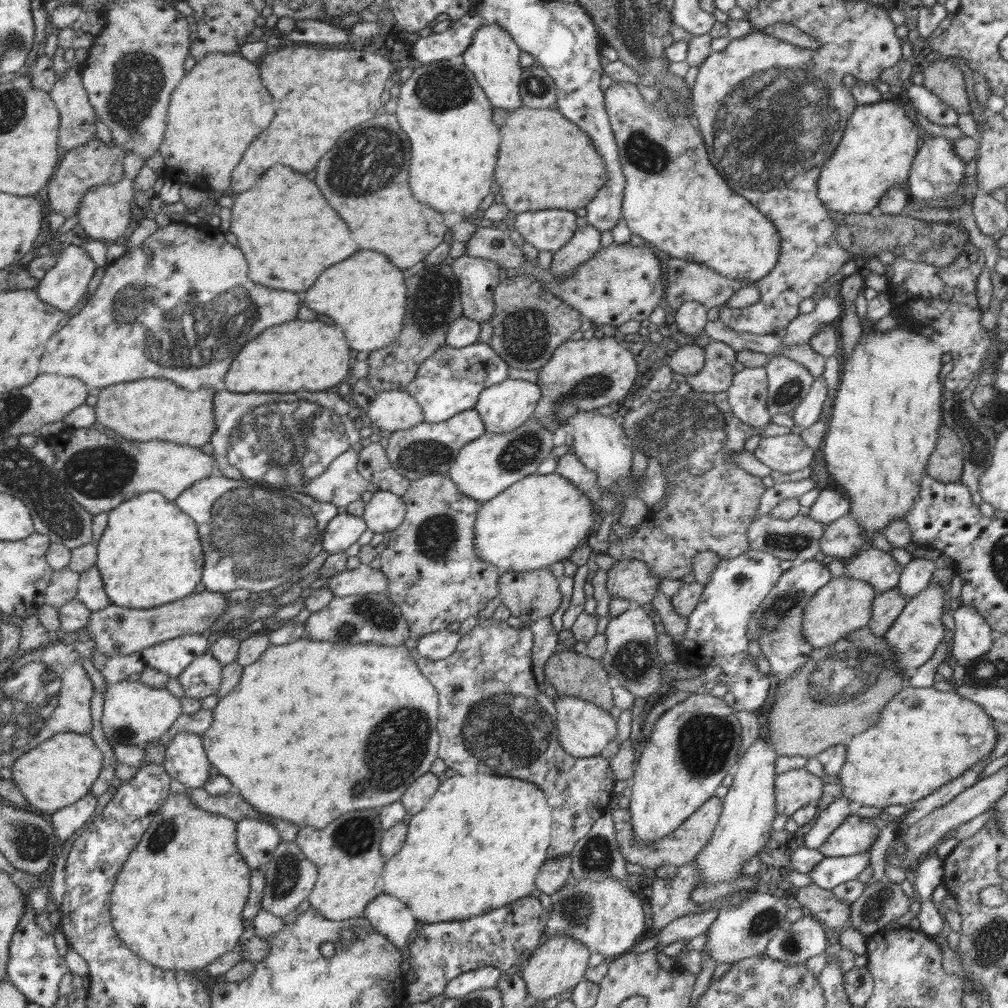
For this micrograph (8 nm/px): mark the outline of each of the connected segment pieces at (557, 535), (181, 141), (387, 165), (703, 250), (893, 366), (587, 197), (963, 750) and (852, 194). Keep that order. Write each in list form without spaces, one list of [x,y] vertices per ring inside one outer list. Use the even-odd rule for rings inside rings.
[[[556,472],[525,476],[492,500],[484,501],[474,524],[474,551],[503,572],[521,573],[564,562],[597,528],[597,504]]]
[[[210,52],[197,61],[190,71],[186,71],[171,96],[167,114],[168,128],[159,149],[164,159],[165,175],[181,185],[226,192],[230,186],[230,174],[242,160],[242,154],[276,116],[274,100],[260,80],[258,62],[242,57],[239,52]]]
[[[384,111],[378,114],[380,116],[370,118],[342,134],[338,144],[330,152],[326,152],[324,160],[320,158],[314,182],[318,184],[330,206],[346,220],[358,246],[382,252],[396,267],[402,266],[404,272],[419,261],[424,261],[424,258],[444,240],[449,229],[444,223],[444,213],[418,202],[410,192],[410,142],[407,134],[401,129],[397,116]]]
[[[614,81],[604,91],[606,113],[615,137],[622,171],[626,178],[622,216],[632,233],[646,239],[663,257],[674,257],[712,268],[717,274],[750,284],[770,275],[780,258],[780,233],[758,208],[744,196],[732,192],[710,163],[705,143],[686,116],[674,116],[668,108],[650,104],[642,98],[634,83]]]
[[[894,327],[890,331],[877,331],[862,335],[862,339],[854,345],[852,349],[852,356],[841,362],[841,373],[839,385],[836,391],[836,398],[833,402],[831,415],[826,420],[827,434],[824,436],[826,442],[824,448],[824,460],[826,462],[826,470],[834,478],[836,482],[835,488],[844,493],[850,499],[850,515],[860,523],[864,537],[870,544],[874,534],[884,532],[886,525],[894,519],[904,519],[906,512],[912,509],[918,491],[920,491],[920,479],[926,472],[927,462],[936,448],[937,438],[939,435],[939,426],[943,423],[942,415],[942,400],[943,400],[943,382],[940,382],[940,370],[942,370],[942,356],[944,356],[944,349],[936,341],[928,339],[928,337],[919,334],[918,332],[904,329],[904,327]]]
[[[520,106],[508,112],[502,126],[496,180],[510,211],[565,209],[575,212],[585,208],[606,187],[609,177],[603,157],[588,140],[589,136],[556,108]]]
[[[908,686],[904,691],[896,694],[890,703],[884,706],[884,710],[880,712],[880,720],[870,726],[868,730],[861,732],[859,735],[855,735],[848,743],[847,746],[847,756],[846,763],[844,767],[839,772],[839,778],[841,780],[840,785],[842,786],[842,796],[848,797],[850,801],[860,802],[862,806],[876,806],[878,808],[886,808],[887,806],[892,806],[893,804],[903,804],[910,807],[912,804],[916,804],[917,800],[928,796],[928,794],[934,794],[940,786],[956,780],[958,776],[962,776],[962,772],[966,772],[969,768],[973,768],[980,762],[987,760],[992,752],[995,750],[996,744],[998,742],[998,731],[996,727],[992,725],[993,718],[982,709],[982,705],[974,703],[972,700],[963,698],[960,694],[956,694],[954,691],[940,692],[936,688],[913,688]],[[914,698],[914,706],[908,704],[908,699]]]
[[[890,100],[859,105],[854,110],[854,114],[850,114],[846,126],[840,146],[820,172],[817,183],[818,197],[828,210],[836,211],[838,214],[846,216],[854,213],[874,213],[882,196],[885,196],[892,187],[904,187],[904,190],[907,190],[910,170],[920,149],[918,144],[920,144],[919,138],[922,132],[904,106]]]

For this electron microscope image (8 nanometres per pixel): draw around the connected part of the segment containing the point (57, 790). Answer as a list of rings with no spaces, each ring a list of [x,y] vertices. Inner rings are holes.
[[[75,732],[54,734],[30,754],[26,752],[12,766],[12,780],[28,799],[29,809],[54,814],[86,796],[96,782],[106,760],[91,735]]]

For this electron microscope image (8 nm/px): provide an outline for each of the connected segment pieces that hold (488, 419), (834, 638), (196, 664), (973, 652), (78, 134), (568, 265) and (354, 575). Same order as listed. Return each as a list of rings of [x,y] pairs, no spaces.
[[[508,377],[485,388],[475,410],[482,417],[486,430],[506,433],[522,426],[534,415],[540,397],[540,387],[536,383]]]
[[[836,577],[830,579],[828,584],[819,588],[810,602],[806,604],[803,614],[803,636],[813,647],[824,648],[835,644],[840,638],[850,632],[866,627],[873,616],[872,600],[877,592],[872,584],[864,579],[852,579],[850,577]]]
[[[210,652],[192,661],[186,671],[178,677],[185,696],[201,699],[211,694],[216,695],[220,689],[222,667]]]
[[[953,605],[952,617],[956,623],[952,655],[961,663],[969,663],[987,654],[993,646],[995,633],[984,616],[971,606]]]
[[[70,62],[64,77],[58,78],[54,88],[49,92],[52,101],[60,113],[59,146],[73,150],[81,145],[86,145],[97,138],[96,113],[88,100],[86,89],[82,85],[82,65]]]
[[[590,223],[576,229],[570,240],[553,253],[551,272],[557,278],[573,274],[580,264],[585,264],[598,251],[600,235],[601,232]]]
[[[361,563],[356,569],[346,569],[330,577],[326,586],[336,597],[381,593],[388,588],[388,578],[381,569]]]

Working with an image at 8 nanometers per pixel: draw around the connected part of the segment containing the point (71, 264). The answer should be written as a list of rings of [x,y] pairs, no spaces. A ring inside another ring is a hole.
[[[80,242],[70,244],[56,257],[56,265],[34,289],[42,301],[68,313],[78,306],[97,266]]]

